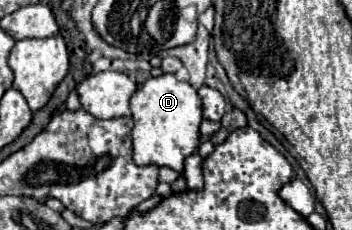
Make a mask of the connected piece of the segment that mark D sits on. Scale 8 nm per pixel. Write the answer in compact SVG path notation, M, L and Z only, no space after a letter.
M174 74L148 78L130 98L134 118L132 130L132 158L138 166L168 166L174 172L184 172L184 158L200 146L202 100L188 82L178 82Z

